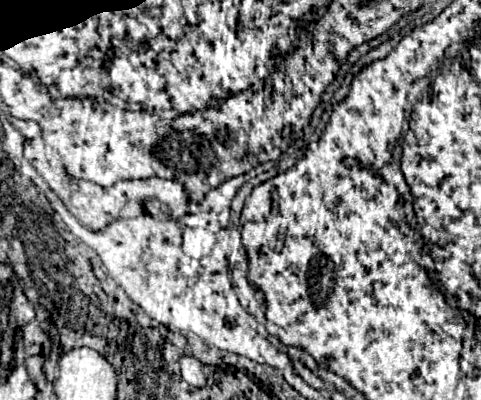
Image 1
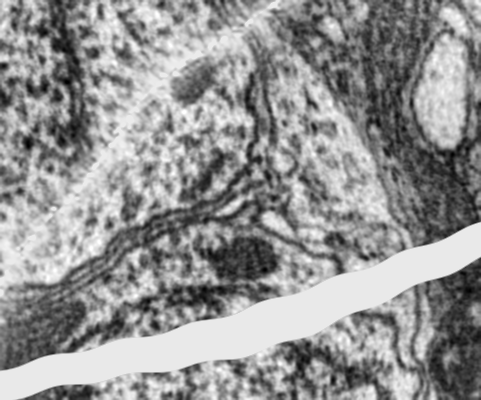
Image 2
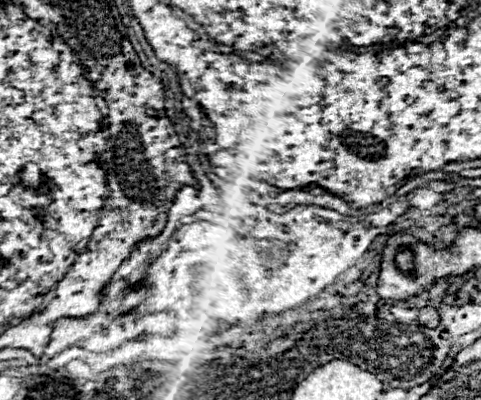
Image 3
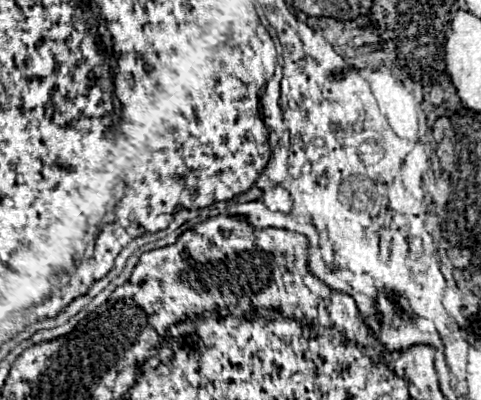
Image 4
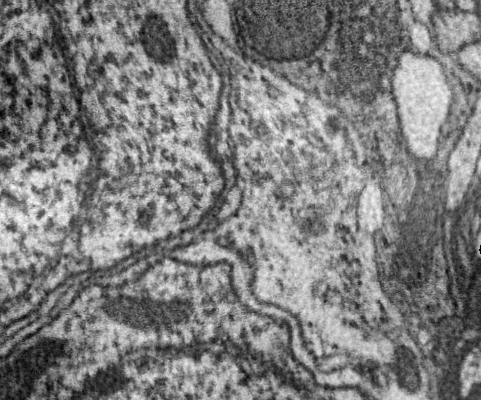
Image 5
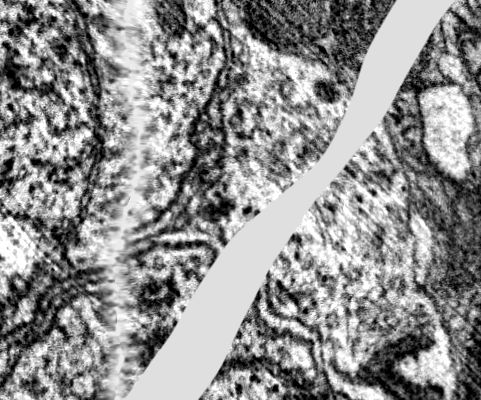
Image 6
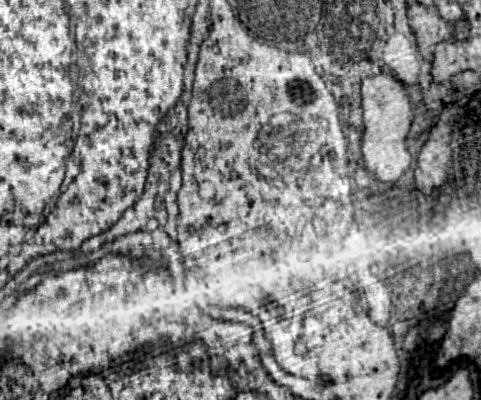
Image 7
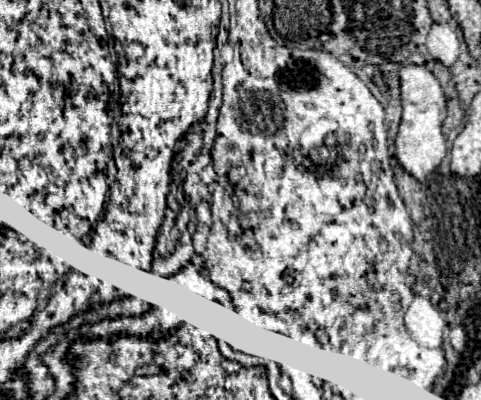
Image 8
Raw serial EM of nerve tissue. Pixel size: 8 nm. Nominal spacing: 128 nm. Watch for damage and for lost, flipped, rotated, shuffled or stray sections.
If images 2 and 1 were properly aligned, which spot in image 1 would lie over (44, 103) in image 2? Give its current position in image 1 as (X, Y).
(436, 228)

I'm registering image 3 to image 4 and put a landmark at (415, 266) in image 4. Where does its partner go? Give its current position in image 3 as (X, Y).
(119, 339)

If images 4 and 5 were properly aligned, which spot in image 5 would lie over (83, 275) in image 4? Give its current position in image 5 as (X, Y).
(32, 292)

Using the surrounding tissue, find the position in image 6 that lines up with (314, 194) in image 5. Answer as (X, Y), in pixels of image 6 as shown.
(341, 188)

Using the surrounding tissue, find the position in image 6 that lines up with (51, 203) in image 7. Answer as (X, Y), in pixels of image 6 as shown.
(70, 231)

